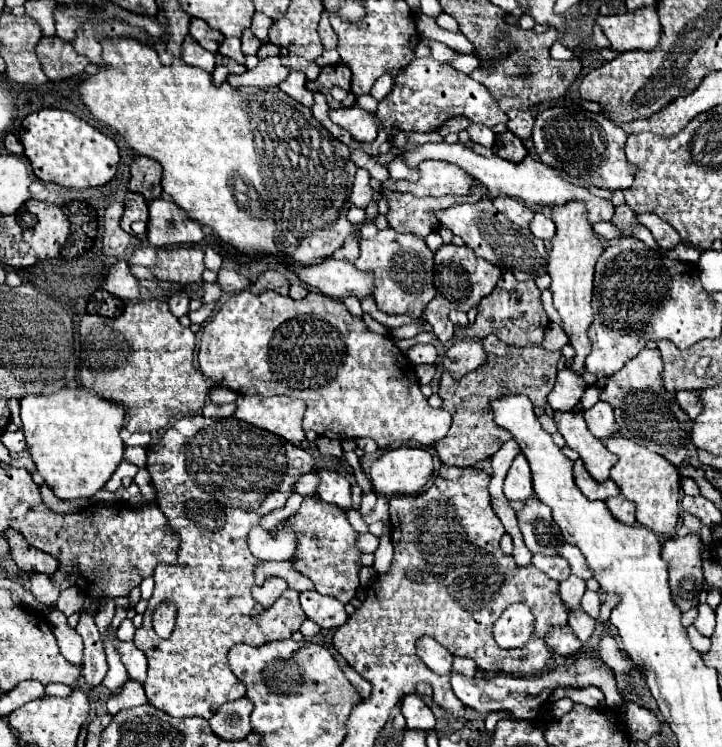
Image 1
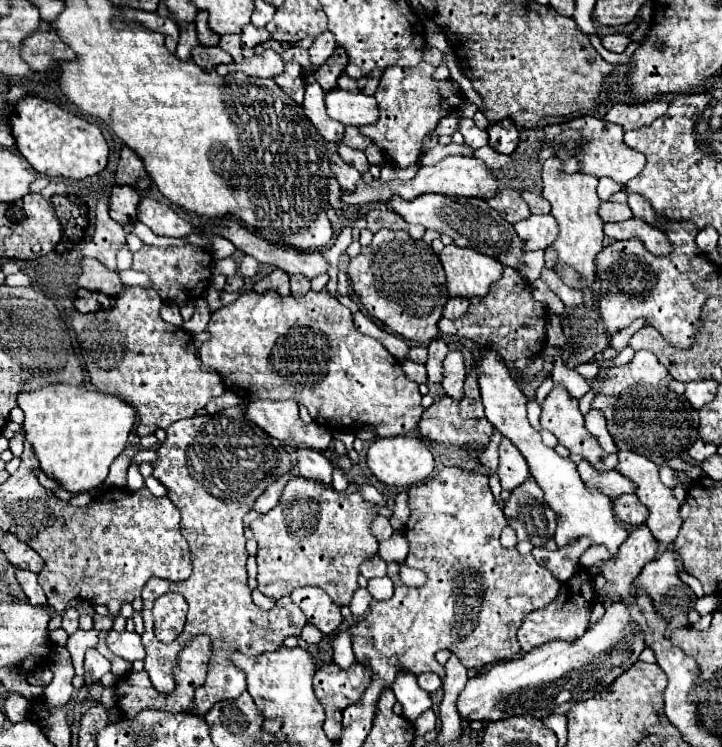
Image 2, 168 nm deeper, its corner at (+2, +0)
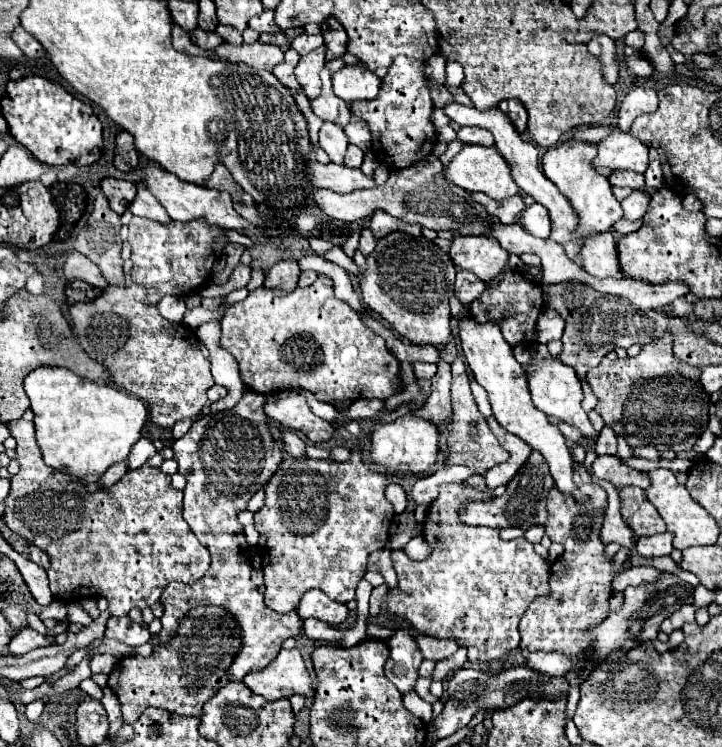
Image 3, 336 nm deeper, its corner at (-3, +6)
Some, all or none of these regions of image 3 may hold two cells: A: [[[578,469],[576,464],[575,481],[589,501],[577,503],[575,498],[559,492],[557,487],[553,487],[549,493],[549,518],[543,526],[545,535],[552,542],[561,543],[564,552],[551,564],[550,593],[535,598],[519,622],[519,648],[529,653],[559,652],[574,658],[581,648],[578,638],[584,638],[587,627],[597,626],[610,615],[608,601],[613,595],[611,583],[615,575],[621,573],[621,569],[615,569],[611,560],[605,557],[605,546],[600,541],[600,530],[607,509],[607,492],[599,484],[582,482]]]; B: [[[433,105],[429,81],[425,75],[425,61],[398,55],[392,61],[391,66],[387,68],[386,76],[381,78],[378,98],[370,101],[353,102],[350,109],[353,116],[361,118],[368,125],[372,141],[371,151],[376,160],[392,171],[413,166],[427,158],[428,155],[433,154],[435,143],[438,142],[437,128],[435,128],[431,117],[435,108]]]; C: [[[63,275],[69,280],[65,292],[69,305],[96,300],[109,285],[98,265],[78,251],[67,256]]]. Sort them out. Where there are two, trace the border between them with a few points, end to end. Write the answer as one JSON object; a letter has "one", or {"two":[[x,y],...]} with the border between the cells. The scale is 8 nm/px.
{"A":"one","B":"one","C":{"two":[[69,281],[80,280],[103,289]]}}

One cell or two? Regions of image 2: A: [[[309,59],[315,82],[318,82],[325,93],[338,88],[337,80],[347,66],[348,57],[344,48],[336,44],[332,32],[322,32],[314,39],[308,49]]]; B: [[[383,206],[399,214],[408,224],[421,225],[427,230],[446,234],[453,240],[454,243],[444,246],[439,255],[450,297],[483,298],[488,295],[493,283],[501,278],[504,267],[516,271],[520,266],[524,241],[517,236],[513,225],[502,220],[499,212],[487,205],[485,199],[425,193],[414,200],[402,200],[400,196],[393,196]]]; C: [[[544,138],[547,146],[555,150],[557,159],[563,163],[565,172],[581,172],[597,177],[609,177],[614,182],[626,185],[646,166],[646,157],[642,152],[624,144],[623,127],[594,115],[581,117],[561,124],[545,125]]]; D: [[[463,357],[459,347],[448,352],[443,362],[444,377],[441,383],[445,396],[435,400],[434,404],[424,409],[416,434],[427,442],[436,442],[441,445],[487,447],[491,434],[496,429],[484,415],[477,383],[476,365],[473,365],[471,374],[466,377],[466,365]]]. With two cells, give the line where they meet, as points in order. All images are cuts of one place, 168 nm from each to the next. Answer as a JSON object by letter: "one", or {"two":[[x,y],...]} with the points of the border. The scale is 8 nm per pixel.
{"A":{"two":[[338,45],[320,66],[311,71]]},"B":{"two":[[453,243],[458,247],[470,247],[490,255],[504,266]]},"C":"one","D":{"two":[[466,377],[463,382],[463,395],[459,400],[454,400],[450,396],[445,395]]}}

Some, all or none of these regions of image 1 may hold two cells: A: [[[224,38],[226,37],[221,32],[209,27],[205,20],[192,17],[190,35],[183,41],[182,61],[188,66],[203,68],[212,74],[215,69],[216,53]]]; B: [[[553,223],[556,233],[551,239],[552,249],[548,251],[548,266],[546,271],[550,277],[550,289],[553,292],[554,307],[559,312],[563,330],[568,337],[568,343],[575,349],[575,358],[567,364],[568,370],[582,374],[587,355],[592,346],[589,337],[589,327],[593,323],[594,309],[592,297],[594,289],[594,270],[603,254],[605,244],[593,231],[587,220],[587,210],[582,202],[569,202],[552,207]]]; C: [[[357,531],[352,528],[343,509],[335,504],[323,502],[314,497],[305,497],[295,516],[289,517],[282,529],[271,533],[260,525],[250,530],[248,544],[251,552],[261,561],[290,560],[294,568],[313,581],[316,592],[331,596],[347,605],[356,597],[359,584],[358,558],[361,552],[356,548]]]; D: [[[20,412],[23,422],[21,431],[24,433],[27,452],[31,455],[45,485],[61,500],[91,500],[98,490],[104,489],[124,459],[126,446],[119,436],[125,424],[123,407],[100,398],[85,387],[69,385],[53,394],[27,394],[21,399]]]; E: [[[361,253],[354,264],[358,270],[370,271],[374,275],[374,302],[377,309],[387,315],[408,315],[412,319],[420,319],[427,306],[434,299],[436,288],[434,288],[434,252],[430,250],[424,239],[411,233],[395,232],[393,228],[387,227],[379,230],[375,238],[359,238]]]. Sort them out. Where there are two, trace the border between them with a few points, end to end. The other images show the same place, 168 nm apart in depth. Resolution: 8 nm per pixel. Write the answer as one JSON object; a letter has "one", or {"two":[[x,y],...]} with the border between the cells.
{"A":{"two":[[189,35],[203,47],[215,53]]},"B":"one","C":{"two":[[287,520],[295,532],[296,539],[295,551],[291,556],[292,560]]},"D":"one","E":"one"}

